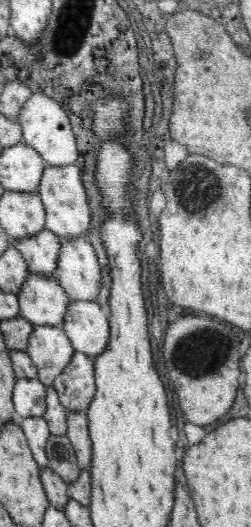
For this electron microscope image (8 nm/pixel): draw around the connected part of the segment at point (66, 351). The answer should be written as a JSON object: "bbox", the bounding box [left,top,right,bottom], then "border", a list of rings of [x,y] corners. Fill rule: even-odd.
{"bbox":[26,325,75,387],"border":[[[37,325],[29,337],[26,352],[35,363],[37,378],[49,387],[70,363],[75,350],[62,327]]]}

